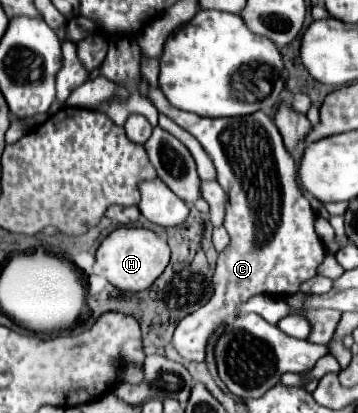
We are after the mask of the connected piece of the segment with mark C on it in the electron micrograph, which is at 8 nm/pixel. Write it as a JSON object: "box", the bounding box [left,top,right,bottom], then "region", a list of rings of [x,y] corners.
{"box":[147,87,325,361],"region":[[[149,87],[147,97],[159,113],[173,119],[203,145],[217,167],[217,181],[227,193],[225,229],[231,235],[231,243],[219,253],[211,281],[213,295],[207,305],[179,321],[173,335],[173,345],[185,359],[205,361],[209,337],[231,317],[237,317],[241,303],[259,293],[277,297],[297,293],[301,283],[317,275],[317,265],[325,259],[325,245],[315,233],[315,213],[309,199],[297,183],[295,161],[285,149],[275,123],[263,111],[245,117],[205,119],[175,109],[161,89]]]}

